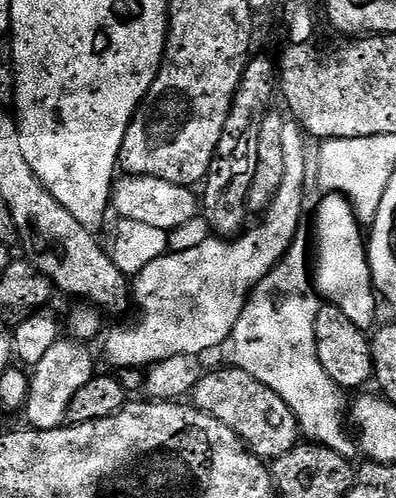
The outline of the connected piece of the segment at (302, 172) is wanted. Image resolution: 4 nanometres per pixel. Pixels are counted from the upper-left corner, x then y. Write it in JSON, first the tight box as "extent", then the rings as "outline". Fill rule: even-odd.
{"extent":[106,120,310,368],"outline":[[[286,120],[282,124],[282,155],[283,155],[283,175],[282,184],[279,185],[277,195],[274,196],[273,202],[269,204],[268,209],[262,214],[260,223],[251,230],[251,228],[245,229],[239,236],[222,239],[215,236],[208,236],[205,242],[200,242],[197,246],[188,246],[185,250],[175,252],[169,252],[163,254],[158,260],[154,260],[154,264],[150,264],[146,268],[142,268],[140,274],[135,275],[134,281],[130,286],[130,294],[134,299],[136,298],[136,310],[140,315],[137,316],[136,322],[128,322],[125,326],[116,326],[109,332],[106,340],[106,358],[108,361],[113,362],[116,366],[141,366],[141,368],[147,368],[153,366],[155,362],[161,362],[166,360],[170,356],[178,356],[179,354],[195,354],[197,356],[204,356],[207,350],[214,351],[220,348],[225,341],[227,341],[231,334],[234,332],[234,326],[238,322],[238,318],[242,314],[244,305],[247,304],[249,294],[255,289],[260,281],[268,274],[268,271],[275,268],[276,263],[280,261],[280,258],[286,253],[295,240],[298,229],[301,227],[300,217],[304,214],[304,185],[310,182],[310,154],[308,158],[308,146],[306,141],[306,135],[301,130],[298,123],[295,120]]]}

